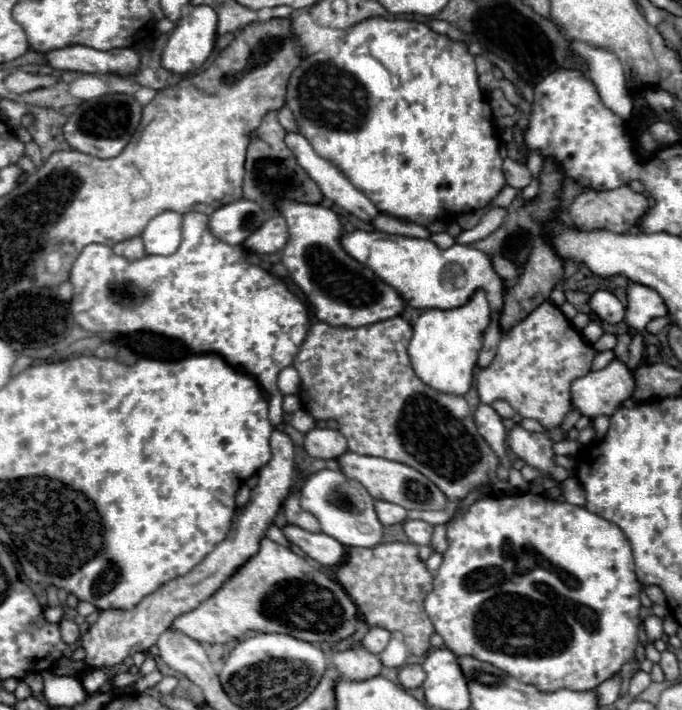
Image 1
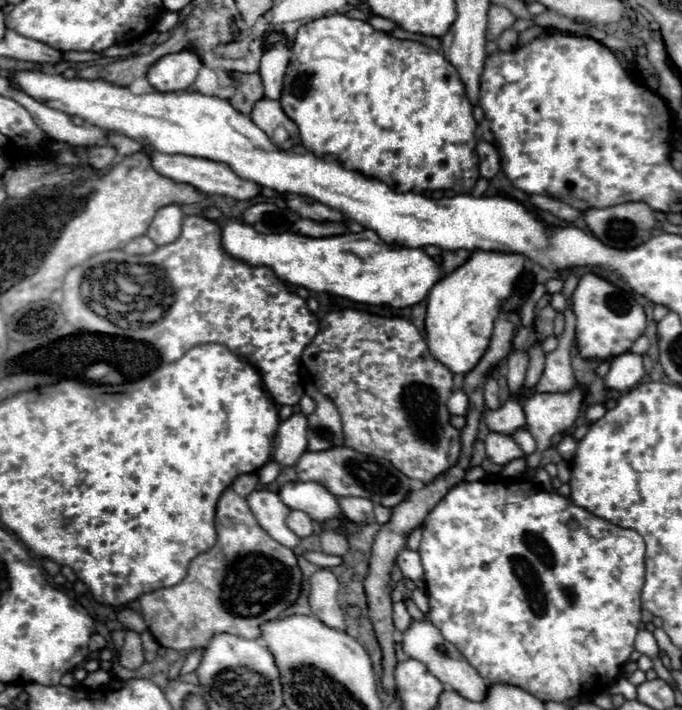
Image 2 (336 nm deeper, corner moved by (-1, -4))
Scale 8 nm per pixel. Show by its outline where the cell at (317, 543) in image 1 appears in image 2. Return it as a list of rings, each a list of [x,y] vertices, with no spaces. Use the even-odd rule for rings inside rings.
[[[255,490],[247,496],[249,508],[253,510],[259,526],[279,544],[287,546],[287,548],[295,548],[299,546],[301,538],[289,530],[287,522],[287,514],[291,512],[281,498],[275,492],[269,490]]]

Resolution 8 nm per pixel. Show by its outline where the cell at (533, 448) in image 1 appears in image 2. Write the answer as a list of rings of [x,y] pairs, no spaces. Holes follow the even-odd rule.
[[[507,400],[501,408],[487,412],[487,426],[491,432],[501,432],[507,436],[513,436],[517,430],[527,430],[525,412],[519,402]]]

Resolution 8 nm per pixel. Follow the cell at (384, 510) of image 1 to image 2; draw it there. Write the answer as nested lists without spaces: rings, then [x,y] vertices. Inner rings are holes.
[[[341,498],[341,508],[343,514],[355,522],[355,524],[373,524],[375,514],[373,514],[373,502],[367,498]]]

